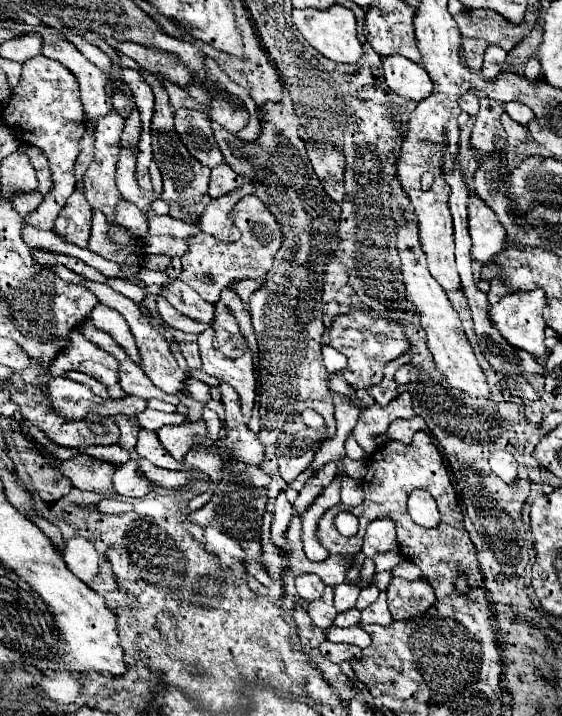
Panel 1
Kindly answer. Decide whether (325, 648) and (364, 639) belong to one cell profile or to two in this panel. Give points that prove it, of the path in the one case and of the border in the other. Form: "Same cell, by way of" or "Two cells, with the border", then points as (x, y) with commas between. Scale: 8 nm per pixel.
Two cells, with the border (326, 639), (333, 643), (353, 644), (354, 646), (358, 646), (358, 648), (363, 649)

